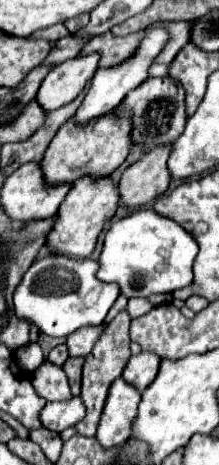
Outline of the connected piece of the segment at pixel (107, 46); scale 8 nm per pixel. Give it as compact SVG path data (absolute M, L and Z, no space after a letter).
M108 32L94 36L94 40L90 40L90 44L84 46L84 50L80 52L80 56L98 52L100 54L100 68L110 68L114 64L120 64L130 52L134 52L134 48L138 48L138 36L142 36L142 32L136 34L128 34L128 36L114 36L114 42L108 40Z

